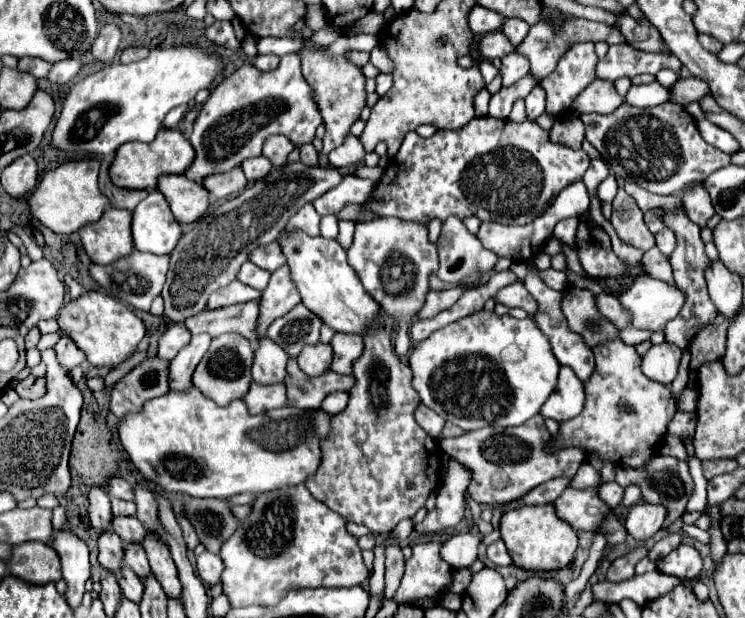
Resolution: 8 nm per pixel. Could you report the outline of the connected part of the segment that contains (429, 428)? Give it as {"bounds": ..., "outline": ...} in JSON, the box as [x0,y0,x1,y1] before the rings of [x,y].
{"bounds":[415,406,445,438],"outline":[[[419,406],[417,408],[417,412],[415,412],[415,420],[419,422],[419,426],[429,434],[429,436],[433,436],[433,438],[439,438],[441,436],[441,430],[443,430],[443,426],[445,426],[445,420],[439,416],[439,414],[435,414],[435,412],[431,412],[427,406]]]}

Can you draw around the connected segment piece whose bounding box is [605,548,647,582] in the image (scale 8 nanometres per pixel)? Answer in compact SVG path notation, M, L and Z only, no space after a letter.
M637 548L617 560L611 562L607 574L605 574L605 580L607 582L623 582L623 580L631 580L635 576L635 562L641 558L641 550L647 550L647 548Z

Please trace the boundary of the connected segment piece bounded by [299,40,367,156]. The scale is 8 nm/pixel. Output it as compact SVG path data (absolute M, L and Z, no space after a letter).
M305 40L305 48L299 52L301 56L301 68L307 84L313 90L313 100L321 112L325 134L323 136L323 154L327 156L333 148L341 146L351 130L351 126L359 120L361 110L365 108L365 78L361 70L353 64L349 64L343 56L339 58L327 58L323 52L315 50L315 44Z

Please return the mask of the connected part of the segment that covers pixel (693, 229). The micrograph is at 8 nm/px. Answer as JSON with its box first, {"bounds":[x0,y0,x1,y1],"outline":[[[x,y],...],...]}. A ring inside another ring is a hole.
{"bounds":[663,210,717,350],"outline":[[[663,210],[663,212],[667,212],[671,230],[677,236],[677,248],[669,258],[671,266],[673,266],[673,274],[675,274],[675,284],[679,288],[683,288],[683,292],[687,292],[687,302],[685,302],[683,310],[679,312],[679,316],[675,320],[671,320],[665,326],[665,340],[669,344],[679,346],[681,350],[689,350],[695,334],[699,330],[703,330],[705,326],[709,326],[711,320],[715,320],[715,316],[717,316],[715,306],[711,304],[711,300],[707,296],[707,280],[705,280],[705,272],[711,268],[711,260],[705,254],[705,242],[701,240],[701,228],[697,224],[691,224],[691,220],[687,220],[687,214],[683,210],[677,210],[677,212]]]}

